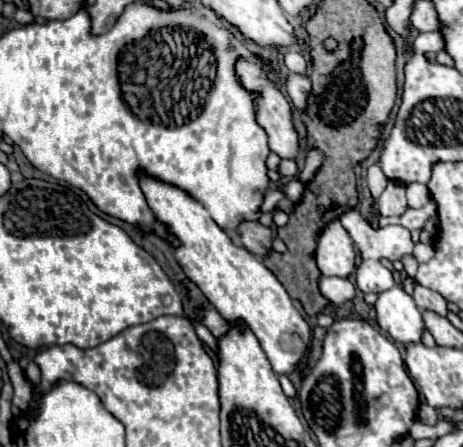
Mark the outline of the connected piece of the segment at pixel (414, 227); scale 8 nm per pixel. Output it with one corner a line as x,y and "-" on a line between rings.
424,207
419,211
408,208
406,212
399,217
381,217
378,226
384,227
389,224
400,224
405,226
413,234
417,234
421,231
432,214
436,214
436,212
424,212

